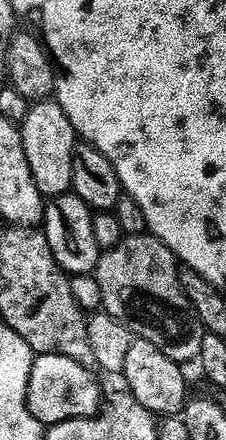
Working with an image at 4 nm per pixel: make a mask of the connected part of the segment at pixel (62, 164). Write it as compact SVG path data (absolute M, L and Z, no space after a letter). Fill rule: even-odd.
M37 100L32 103L27 116L19 123L23 152L27 152L27 165L31 168L31 180L43 196L68 194L71 190L71 156L79 139L73 131L73 122L67 120L67 112L56 100Z

